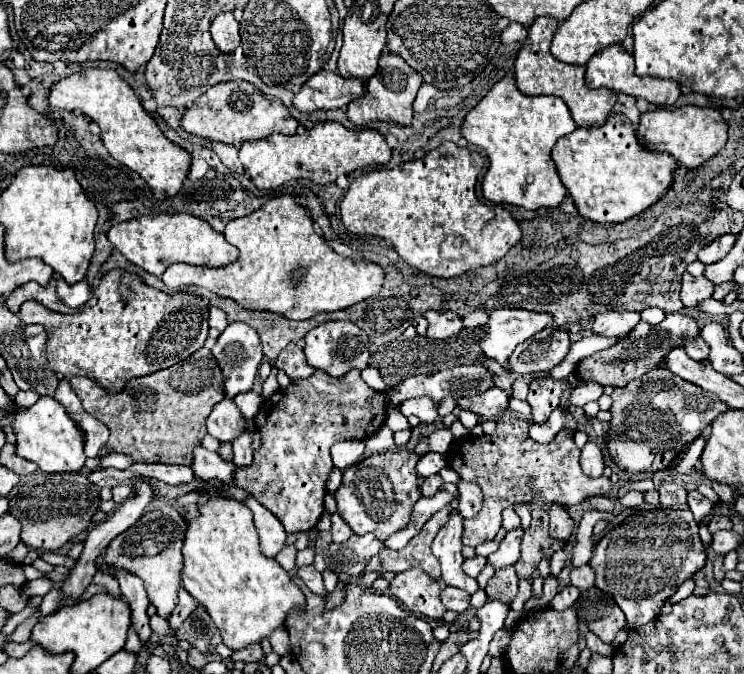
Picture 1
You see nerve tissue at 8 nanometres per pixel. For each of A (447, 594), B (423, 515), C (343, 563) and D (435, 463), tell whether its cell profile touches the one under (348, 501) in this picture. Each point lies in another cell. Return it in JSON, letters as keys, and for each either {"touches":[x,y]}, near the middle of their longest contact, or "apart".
{"A":"apart","B":{"touches":[407,523]},"C":{"touches":[369,533]},"D":{"touches":[415,469]}}

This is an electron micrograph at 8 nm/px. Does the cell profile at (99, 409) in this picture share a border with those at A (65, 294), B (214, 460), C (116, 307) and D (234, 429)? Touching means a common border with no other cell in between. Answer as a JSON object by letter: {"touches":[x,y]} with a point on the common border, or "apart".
{"A":"apart","B":{"touches":[193,454]},"C":{"touches":[125,383]},"D":{"touches":[210,412]}}

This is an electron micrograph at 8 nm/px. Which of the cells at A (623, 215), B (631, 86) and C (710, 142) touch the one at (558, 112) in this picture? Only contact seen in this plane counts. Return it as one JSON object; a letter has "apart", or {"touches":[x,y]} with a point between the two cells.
{"A":{"touches":[555,163]},"B":"apart","C":"apart"}

